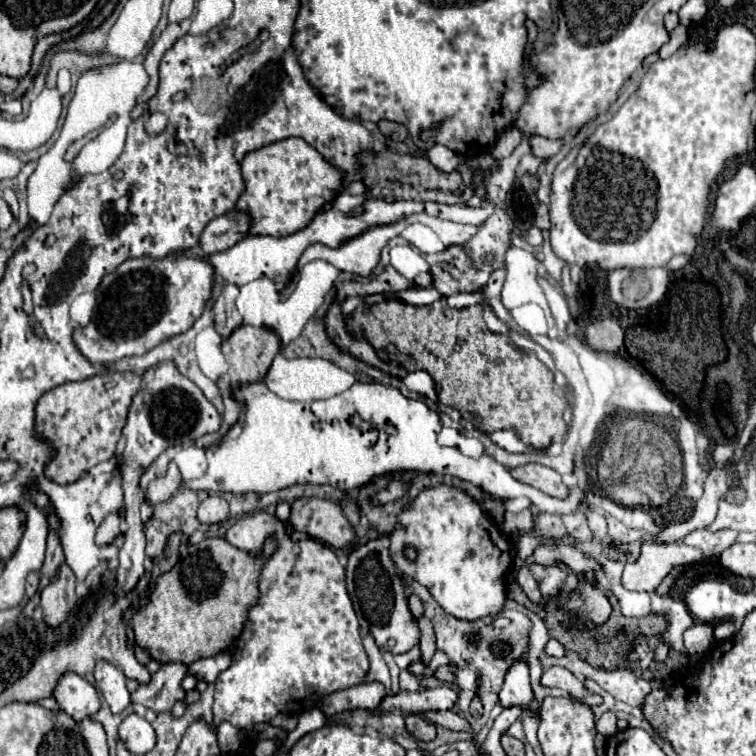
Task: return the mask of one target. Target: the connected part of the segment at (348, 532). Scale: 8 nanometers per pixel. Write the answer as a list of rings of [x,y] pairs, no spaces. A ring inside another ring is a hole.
[[[302,497],[292,503],[294,529],[330,547],[342,549],[354,541],[354,527],[338,503],[320,497]]]

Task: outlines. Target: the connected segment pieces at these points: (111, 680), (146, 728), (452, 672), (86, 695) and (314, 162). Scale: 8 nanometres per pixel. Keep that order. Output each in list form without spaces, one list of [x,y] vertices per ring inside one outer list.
[[[98,661],[94,677],[96,677],[96,689],[104,695],[112,713],[122,713],[132,705],[130,693],[126,689],[126,677],[118,667],[114,667],[108,661]]]
[[[130,713],[120,723],[118,735],[124,741],[124,745],[128,747],[128,751],[132,751],[136,755],[144,755],[156,743],[156,733],[152,731],[152,725],[144,717],[140,717],[136,713]]]
[[[448,663],[448,665],[442,665],[442,667],[438,667],[434,673],[432,673],[438,681],[454,681],[456,679],[456,667],[452,665],[452,663]]]
[[[72,671],[60,677],[60,683],[56,683],[56,691],[52,695],[58,703],[58,709],[68,713],[74,721],[92,717],[100,709],[100,697],[94,685],[80,675],[72,675]]]
[[[288,137],[250,151],[242,161],[242,175],[246,189],[236,203],[236,211],[250,217],[250,235],[270,237],[286,237],[306,227],[320,207],[334,199],[342,183],[342,173],[300,137]]]

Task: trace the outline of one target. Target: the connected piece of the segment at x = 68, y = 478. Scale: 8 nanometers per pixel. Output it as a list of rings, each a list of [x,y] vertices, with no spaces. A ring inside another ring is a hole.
[[[116,371],[114,375],[94,375],[92,379],[64,383],[44,393],[36,403],[36,435],[46,443],[52,443],[56,459],[48,463],[48,479],[60,485],[74,483],[80,475],[86,475],[94,465],[108,461],[120,441],[122,427],[132,397],[140,389],[142,375],[132,371]]]

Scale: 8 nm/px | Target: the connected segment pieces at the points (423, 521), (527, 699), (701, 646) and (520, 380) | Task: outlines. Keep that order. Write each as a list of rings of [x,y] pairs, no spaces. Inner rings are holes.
[[[438,485],[432,489],[424,489],[408,509],[398,515],[400,527],[396,527],[390,535],[390,555],[396,567],[410,579],[422,583],[436,603],[450,615],[466,621],[480,619],[484,615],[496,615],[506,599],[506,577],[512,567],[514,549],[510,541],[498,531],[496,523],[484,515],[480,505],[470,499],[464,491],[452,489],[448,485]],[[414,545],[418,549],[418,559],[412,563],[404,557],[404,547]]]
[[[518,657],[512,661],[512,665],[504,673],[504,685],[500,689],[500,703],[504,707],[520,705],[522,709],[526,707],[536,707],[536,699],[532,695],[530,679],[528,679],[528,659]]]
[[[694,623],[684,631],[684,647],[688,655],[702,653],[714,639],[714,627],[710,623]]]
[[[444,297],[426,307],[414,307],[400,299],[384,299],[378,305],[360,305],[350,315],[350,327],[374,349],[392,343],[396,347],[396,359],[406,371],[418,371],[418,365],[428,371],[434,377],[438,399],[450,407],[456,407],[462,419],[470,419],[474,427],[484,433],[512,429],[532,449],[546,449],[554,437],[562,439],[568,431],[562,415],[570,401],[556,385],[552,371],[538,361],[536,353],[516,347],[510,335],[498,335],[488,331],[484,321],[484,307],[480,303],[464,309],[454,309],[446,303]]]

